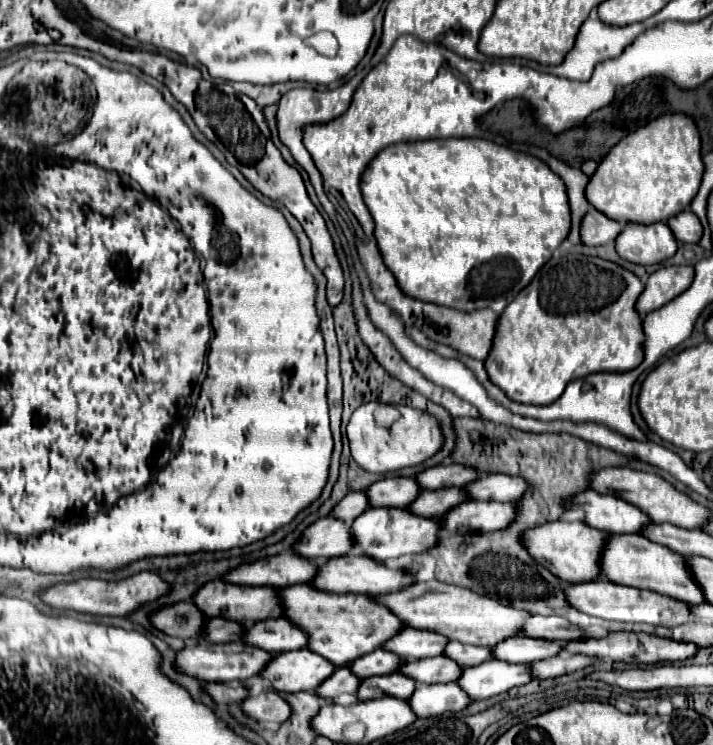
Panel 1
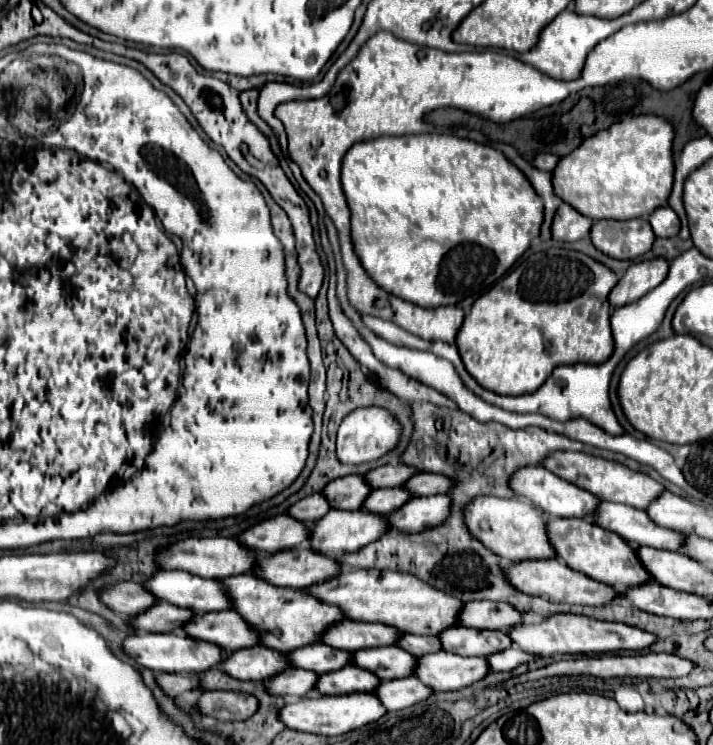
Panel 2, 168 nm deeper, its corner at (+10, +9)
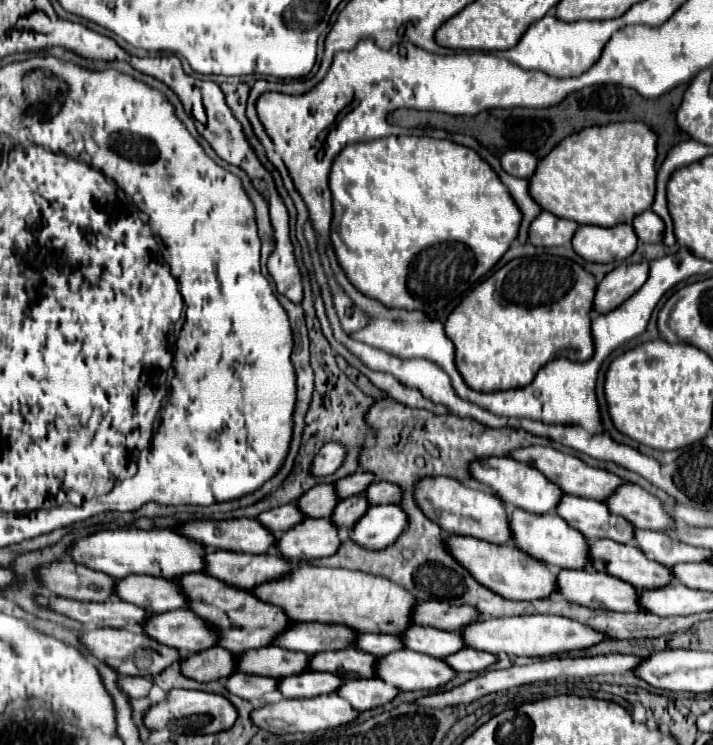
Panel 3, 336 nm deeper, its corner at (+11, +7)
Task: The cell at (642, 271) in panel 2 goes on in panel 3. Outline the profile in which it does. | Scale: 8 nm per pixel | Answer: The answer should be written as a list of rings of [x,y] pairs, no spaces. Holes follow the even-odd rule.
[[[632,263],[620,265],[612,269],[598,285],[592,301],[592,309],[596,313],[608,313],[616,309],[624,299],[632,297],[648,279],[648,263]]]

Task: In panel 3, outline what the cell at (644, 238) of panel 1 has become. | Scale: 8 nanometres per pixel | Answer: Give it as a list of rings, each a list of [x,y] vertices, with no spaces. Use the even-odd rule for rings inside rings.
[[[584,225],[574,231],[572,249],[590,263],[614,263],[626,259],[636,249],[636,233],[632,225],[592,227]]]

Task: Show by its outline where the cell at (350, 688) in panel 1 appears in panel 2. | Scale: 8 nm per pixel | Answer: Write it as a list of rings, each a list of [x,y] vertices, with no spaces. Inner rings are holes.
[[[293,667],[289,673],[281,673],[281,677],[273,677],[271,685],[269,681],[265,681],[265,685],[269,687],[269,693],[277,693],[277,695],[305,695],[311,689],[315,689],[319,681],[319,675],[309,671],[309,669],[297,669]]]

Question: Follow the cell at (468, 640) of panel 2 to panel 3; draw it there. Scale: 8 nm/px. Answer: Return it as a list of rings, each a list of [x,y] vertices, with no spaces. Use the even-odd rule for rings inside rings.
[[[410,625],[400,635],[406,649],[426,653],[432,657],[448,657],[452,651],[460,651],[464,647],[464,641],[460,633],[448,633],[436,627],[422,627],[422,625]]]

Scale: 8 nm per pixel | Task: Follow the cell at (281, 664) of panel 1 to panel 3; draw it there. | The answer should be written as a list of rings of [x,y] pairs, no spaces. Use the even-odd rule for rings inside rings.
[[[210,647],[200,653],[182,657],[180,673],[184,677],[200,681],[200,683],[218,681],[236,671],[236,665],[232,663],[232,659],[234,659],[234,655],[230,651],[224,651],[222,647]]]

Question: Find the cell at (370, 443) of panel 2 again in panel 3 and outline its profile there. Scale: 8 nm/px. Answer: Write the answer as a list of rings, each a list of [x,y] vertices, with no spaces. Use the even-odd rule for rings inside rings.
[[[326,443],[318,455],[314,457],[312,461],[312,467],[310,467],[310,473],[314,477],[326,477],[326,475],[332,475],[340,465],[342,465],[342,459],[344,459],[344,447],[336,447],[336,443]]]

